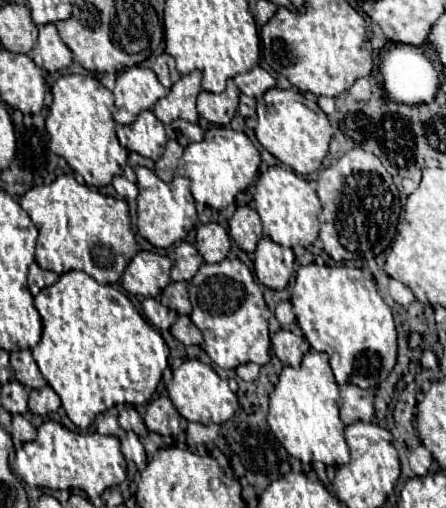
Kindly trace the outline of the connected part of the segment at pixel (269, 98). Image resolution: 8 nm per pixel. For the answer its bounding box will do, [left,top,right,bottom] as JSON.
[255,89,333,175]

